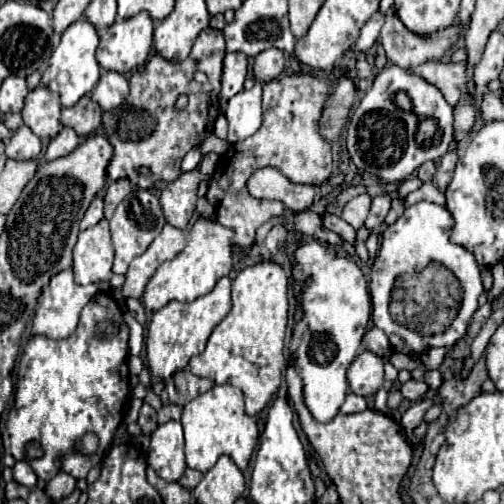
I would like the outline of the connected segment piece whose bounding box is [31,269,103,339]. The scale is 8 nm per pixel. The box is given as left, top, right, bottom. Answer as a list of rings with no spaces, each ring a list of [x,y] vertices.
[[[65,269],[65,271],[57,273],[51,279],[49,289],[43,291],[43,295],[39,297],[39,303],[35,307],[35,315],[33,315],[33,321],[31,321],[31,335],[45,335],[45,337],[51,337],[51,339],[65,339],[65,337],[69,337],[75,331],[75,327],[77,327],[81,309],[101,289],[103,287],[99,283],[87,285],[87,287],[77,285],[73,281],[73,271],[71,269]]]

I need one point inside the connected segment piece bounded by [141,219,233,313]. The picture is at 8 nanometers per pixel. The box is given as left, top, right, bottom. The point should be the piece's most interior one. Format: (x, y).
(209, 254)

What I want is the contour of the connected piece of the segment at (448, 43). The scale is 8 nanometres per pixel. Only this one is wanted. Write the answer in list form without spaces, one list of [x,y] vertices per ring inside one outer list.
[[[389,15],[381,29],[381,45],[391,63],[407,69],[427,61],[439,61],[459,41],[461,31],[461,23],[455,23],[431,35],[419,37],[417,33],[409,31],[397,19],[397,15]]]

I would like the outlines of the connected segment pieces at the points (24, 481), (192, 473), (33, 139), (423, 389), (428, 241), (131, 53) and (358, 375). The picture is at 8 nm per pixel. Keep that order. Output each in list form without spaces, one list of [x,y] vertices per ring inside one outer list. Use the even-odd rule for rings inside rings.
[[[17,461],[13,467],[13,479],[25,487],[35,487],[37,483],[37,475],[33,473],[33,469],[29,467],[27,461]]]
[[[185,469],[185,473],[183,473],[183,477],[179,479],[179,485],[181,487],[185,487],[185,489],[193,489],[193,487],[197,487],[197,483],[203,479],[203,473],[201,471],[195,471],[195,469]]]
[[[21,125],[13,133],[13,137],[9,139],[9,143],[5,147],[5,155],[9,159],[15,159],[15,161],[37,159],[39,153],[41,153],[41,139],[25,125]]]
[[[409,379],[407,383],[401,385],[401,393],[403,393],[403,397],[409,399],[409,401],[421,399],[421,397],[427,393],[427,389],[429,389],[429,387],[425,385],[425,381],[417,381],[417,379]]]
[[[419,201],[411,207],[405,209],[405,213],[389,227],[385,229],[383,237],[381,237],[381,249],[375,257],[375,263],[371,267],[371,283],[369,283],[369,291],[371,291],[371,303],[373,303],[373,323],[385,331],[385,335],[391,341],[393,351],[401,351],[407,353],[411,357],[421,355],[425,349],[431,347],[443,347],[443,345],[455,345],[467,331],[467,321],[469,317],[475,313],[477,309],[477,301],[479,295],[483,293],[483,283],[481,283],[481,275],[479,275],[479,267],[477,261],[473,257],[473,253],[469,253],[465,247],[455,245],[449,235],[451,235],[451,227],[453,227],[453,217],[447,211],[447,207],[437,205],[437,203],[429,203],[429,201]],[[431,261],[437,261],[441,265],[445,265],[459,281],[459,289],[463,295],[461,307],[457,311],[455,321],[437,335],[419,335],[403,325],[399,325],[391,313],[389,313],[389,301],[391,301],[391,289],[395,285],[395,279],[403,273],[413,273],[413,271],[421,271],[423,267],[427,267]]]
[[[143,11],[131,19],[115,21],[101,33],[97,63],[105,71],[129,73],[143,65],[153,45],[153,21]]]
[[[373,351],[359,353],[347,369],[347,383],[355,395],[375,395],[381,389],[383,381],[383,359]]]

